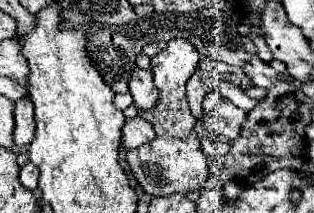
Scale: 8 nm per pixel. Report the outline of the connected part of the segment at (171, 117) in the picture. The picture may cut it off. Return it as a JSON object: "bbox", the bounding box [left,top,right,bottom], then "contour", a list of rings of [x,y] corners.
{"bbox":[125,40,207,196],"contour":[[[185,40],[169,42],[163,52],[151,58],[151,72],[153,82],[159,90],[159,102],[151,110],[139,110],[137,116],[145,118],[153,126],[155,140],[125,154],[125,160],[129,162],[135,180],[151,196],[169,196],[173,192],[187,194],[191,190],[201,190],[207,182],[207,158],[199,146],[199,136],[195,132],[197,120],[193,118],[185,98],[185,84],[193,76],[197,62],[197,50],[193,50],[193,46]]]}

